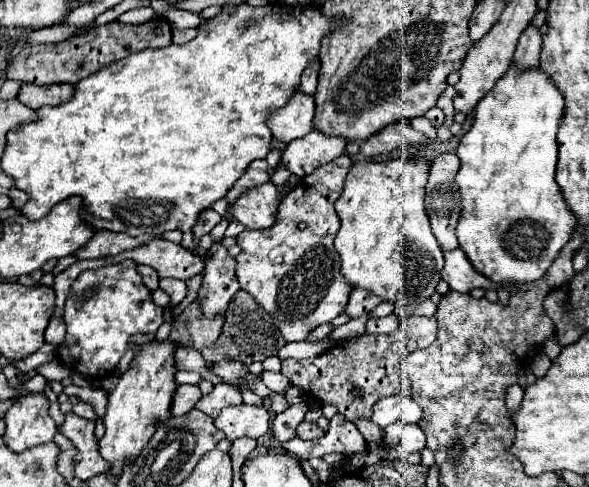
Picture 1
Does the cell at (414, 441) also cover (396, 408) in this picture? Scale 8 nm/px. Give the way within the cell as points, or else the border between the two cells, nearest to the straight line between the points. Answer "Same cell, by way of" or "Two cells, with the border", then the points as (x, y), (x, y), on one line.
Two cells, with the border (384, 430), (386, 427), (392, 425), (392, 423), (397, 422), (418, 424)

